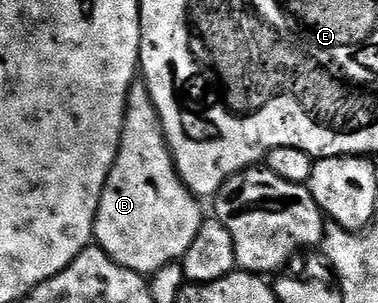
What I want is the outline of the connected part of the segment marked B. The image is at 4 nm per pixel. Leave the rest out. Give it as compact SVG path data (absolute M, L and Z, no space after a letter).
M133 84L124 111L120 149L96 211L95 243L123 268L151 277L167 264L183 261L190 242L198 238L198 230L206 219L205 213L200 213L200 204L176 171L176 159L168 148L164 126L148 93L148 85Z

